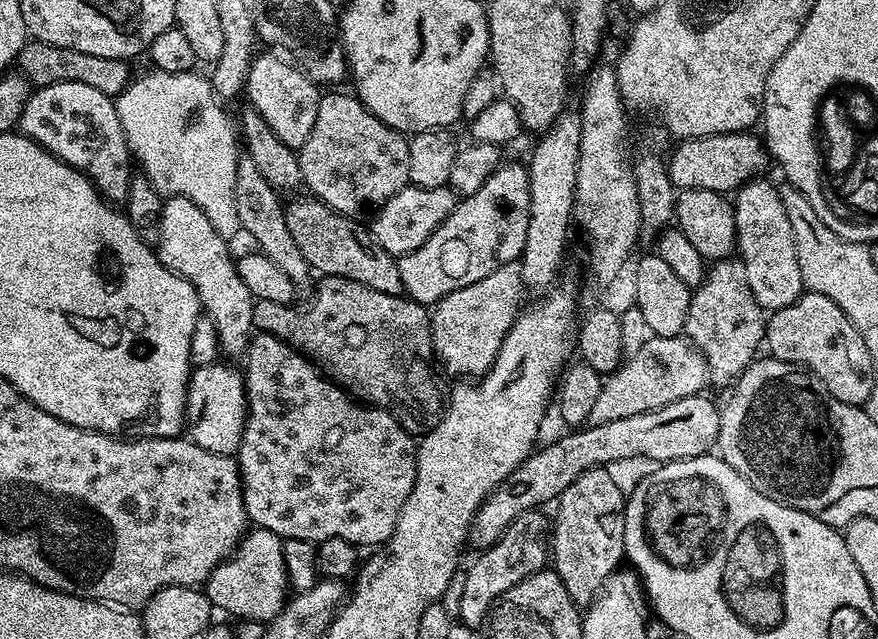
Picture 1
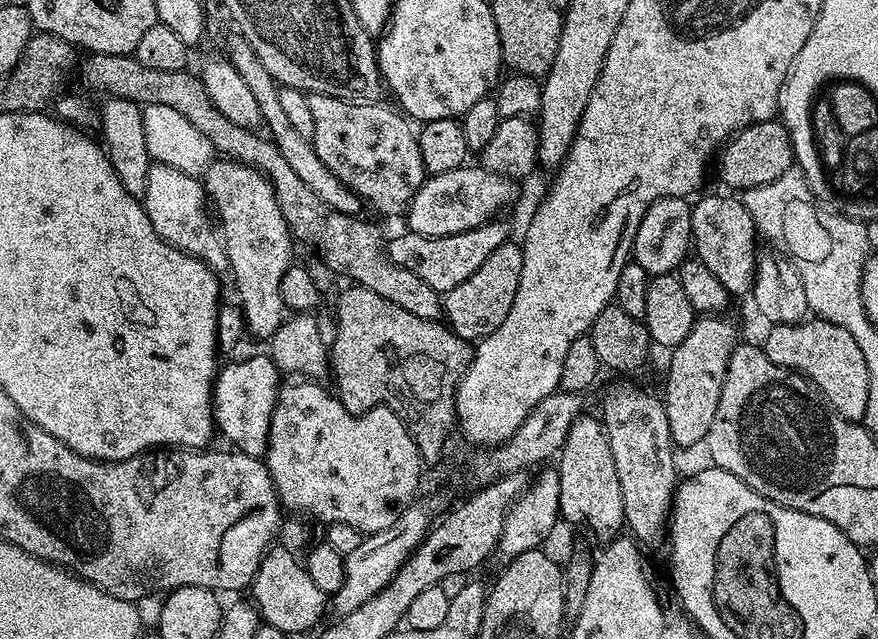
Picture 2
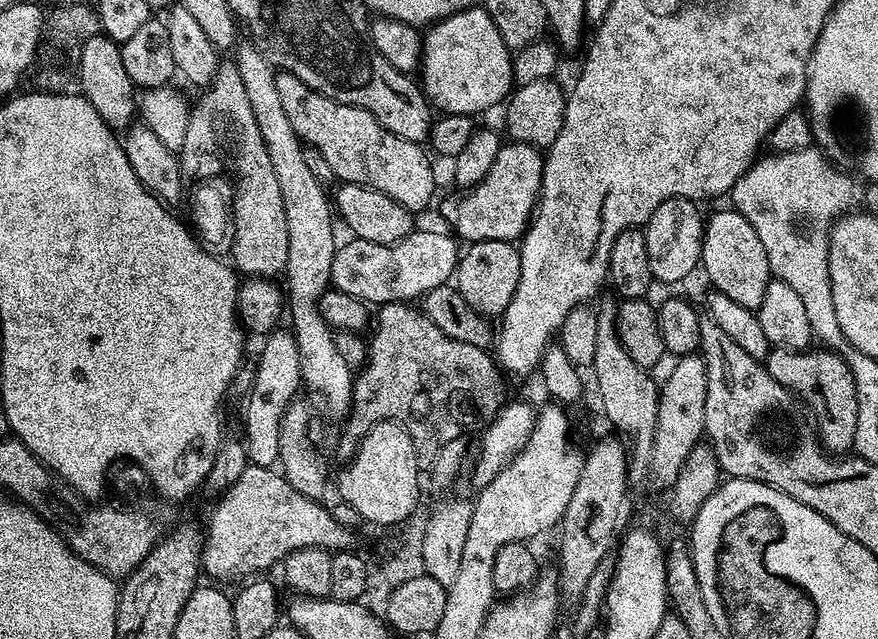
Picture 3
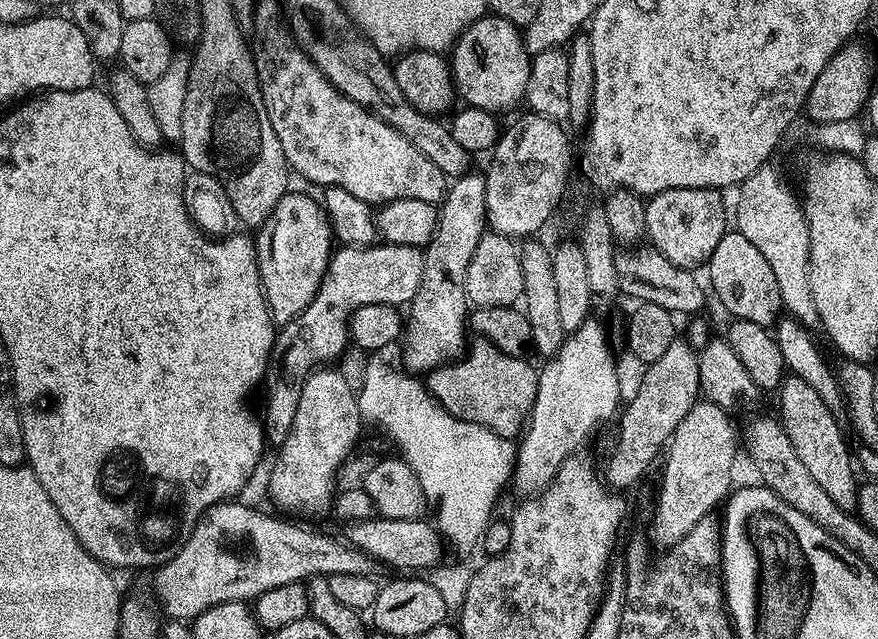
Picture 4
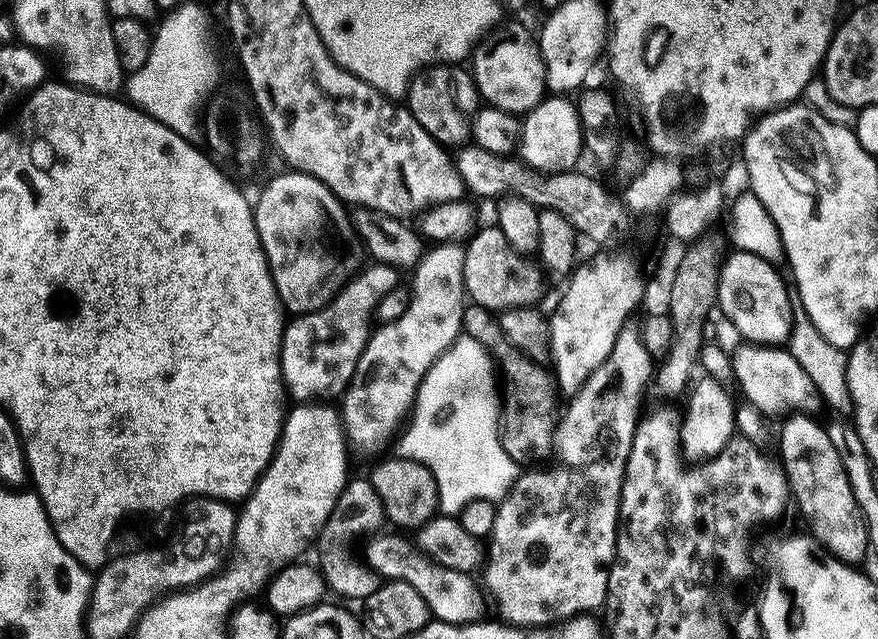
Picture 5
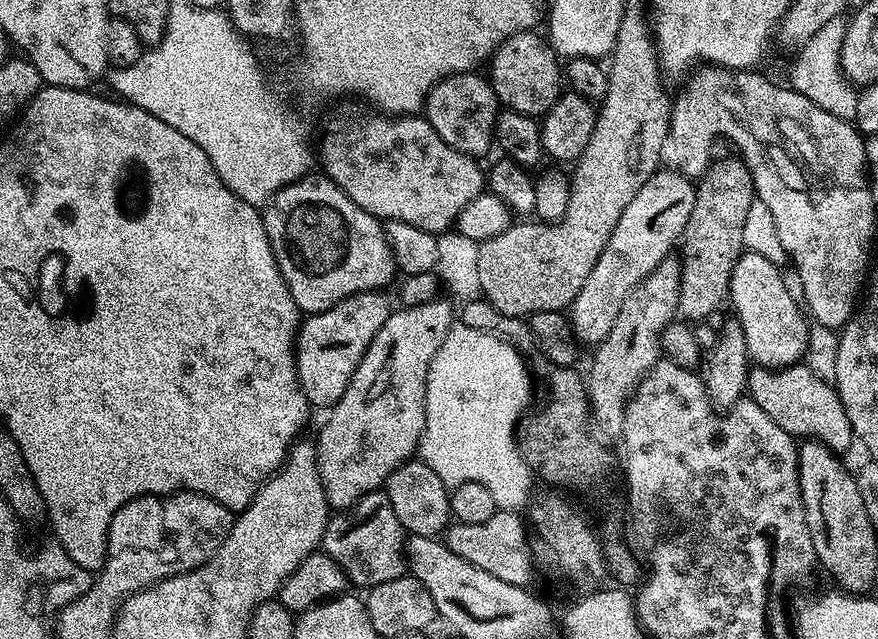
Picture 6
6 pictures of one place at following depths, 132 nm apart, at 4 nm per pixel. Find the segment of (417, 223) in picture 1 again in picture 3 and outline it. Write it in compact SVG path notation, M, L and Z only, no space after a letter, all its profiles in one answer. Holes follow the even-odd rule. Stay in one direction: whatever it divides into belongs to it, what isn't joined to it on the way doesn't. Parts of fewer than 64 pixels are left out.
M505 143L498 150L498 158L494 158L494 166L490 166L490 174L486 174L482 182L467 189L461 195L464 197L449 210L448 220L453 228L451 231L461 241L464 239L464 242L519 241L528 231L536 210L536 202L540 198L544 162L541 149L535 148L533 144Z

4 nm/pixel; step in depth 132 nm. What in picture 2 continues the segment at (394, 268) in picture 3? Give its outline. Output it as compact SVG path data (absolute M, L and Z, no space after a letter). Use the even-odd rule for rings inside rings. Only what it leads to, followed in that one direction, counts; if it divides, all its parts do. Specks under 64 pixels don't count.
M504 218L488 221L487 224L478 226L474 230L466 230L462 234L453 236L419 236L410 231L405 231L404 236L396 236L387 241L386 251L388 257L395 264L418 274L426 286L430 286L438 293L449 292L458 286L458 282L466 282L486 258L498 250L498 246L509 243L508 224Z

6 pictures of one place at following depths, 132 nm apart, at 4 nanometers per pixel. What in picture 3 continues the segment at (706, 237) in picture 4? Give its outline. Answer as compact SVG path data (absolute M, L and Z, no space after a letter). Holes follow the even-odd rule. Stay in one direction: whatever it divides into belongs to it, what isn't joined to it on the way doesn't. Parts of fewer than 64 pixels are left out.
M668 199L659 204L654 214L644 225L646 250L655 281L672 284L688 277L699 267L704 236L704 216L693 200Z

